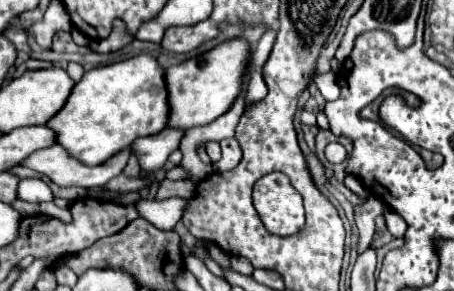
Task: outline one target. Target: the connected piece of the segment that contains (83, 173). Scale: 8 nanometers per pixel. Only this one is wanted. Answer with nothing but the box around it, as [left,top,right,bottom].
[22,143,130,187]

